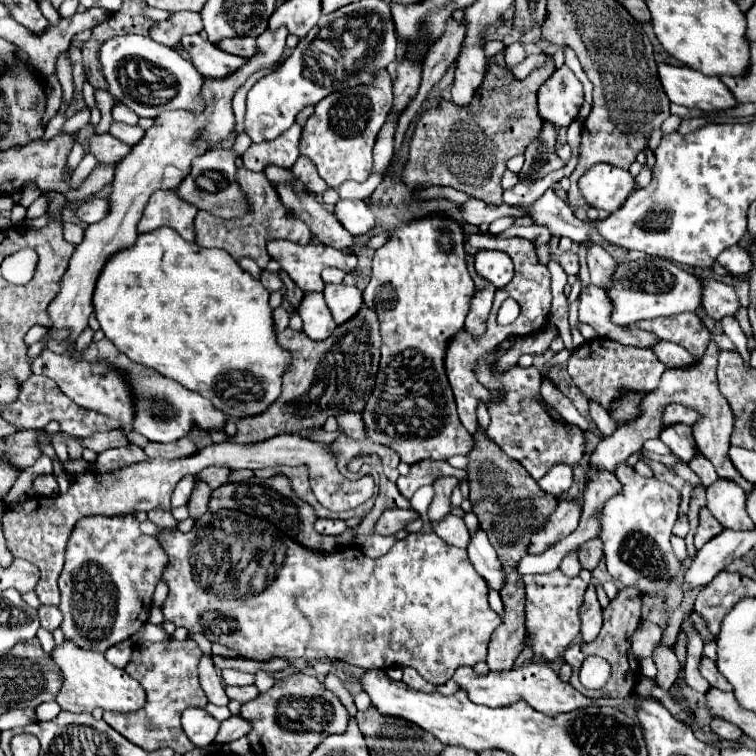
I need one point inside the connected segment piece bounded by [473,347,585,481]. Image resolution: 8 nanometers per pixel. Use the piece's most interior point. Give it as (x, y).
(529, 435)

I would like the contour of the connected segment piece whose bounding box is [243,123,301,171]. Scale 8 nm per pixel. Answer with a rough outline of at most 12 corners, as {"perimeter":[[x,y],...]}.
{"perimeter":[[301,125],[273,141],[253,143],[243,167],[263,171],[265,165],[293,167]]}

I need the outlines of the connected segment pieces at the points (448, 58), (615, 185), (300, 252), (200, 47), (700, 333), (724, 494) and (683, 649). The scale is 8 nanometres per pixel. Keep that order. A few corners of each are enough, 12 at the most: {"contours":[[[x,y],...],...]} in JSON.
{"contours":[[[449,19],[423,63],[419,93],[399,119],[395,149],[465,39],[465,19]],[[599,163],[579,179],[591,207],[613,213],[635,189],[625,169]],[[271,241],[267,251],[303,291],[325,289],[321,271],[351,273],[355,254],[321,243]],[[199,35],[181,37],[203,77],[233,75],[243,57],[213,47]],[[695,313],[637,323],[701,357],[711,331]],[[719,479],[707,509],[725,529],[755,529],[745,491]],[[679,633],[673,651],[679,659],[681,667],[685,665],[687,653],[687,635]]]}

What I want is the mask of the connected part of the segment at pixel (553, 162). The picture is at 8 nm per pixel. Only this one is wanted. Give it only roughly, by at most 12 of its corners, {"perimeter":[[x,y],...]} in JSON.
{"perimeter":[[543,123],[525,151],[519,175],[547,175],[563,167],[555,155],[557,129]]}

